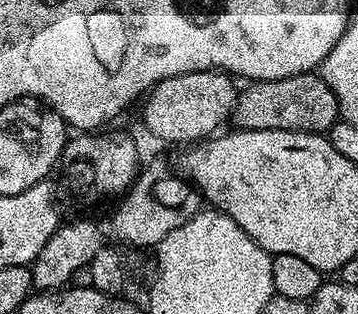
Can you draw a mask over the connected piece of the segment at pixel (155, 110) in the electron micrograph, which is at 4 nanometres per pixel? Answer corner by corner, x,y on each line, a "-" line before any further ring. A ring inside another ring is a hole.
194,71
181,73
177,77
162,79
151,88
146,96
147,104
143,107
143,123
147,131
155,139
163,143
187,143
195,145
220,130
223,122
232,118
235,102
239,99
239,91
235,87
236,80
222,71

